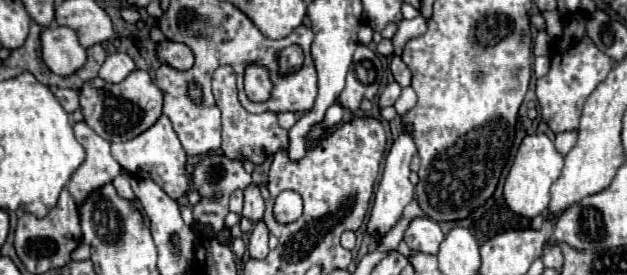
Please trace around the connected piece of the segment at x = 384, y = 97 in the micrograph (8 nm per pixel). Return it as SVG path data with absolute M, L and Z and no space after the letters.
M397 81L389 83L389 85L383 89L381 97L379 97L379 107L383 109L383 107L389 107L389 105L393 105L393 103L397 101L397 97L399 97L399 95L401 95L401 85L399 85Z

